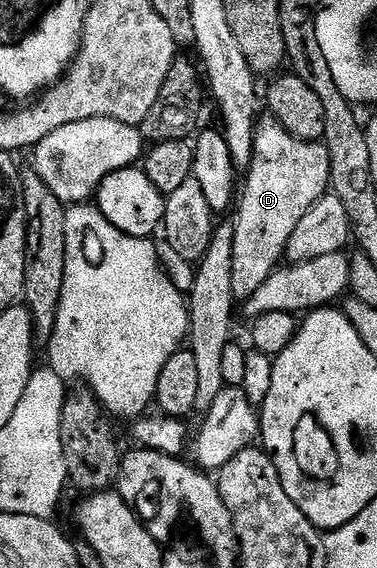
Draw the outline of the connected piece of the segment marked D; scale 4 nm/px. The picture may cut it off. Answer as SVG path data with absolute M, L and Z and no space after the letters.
M269 115L255 124L254 158L250 161L250 168L245 170L246 182L242 187L240 185L240 196L236 201L238 218L232 221L235 274L258 272L259 278L265 279L279 268L296 223L300 223L302 216L319 199L327 196L329 169L329 151L325 144L296 139Z

